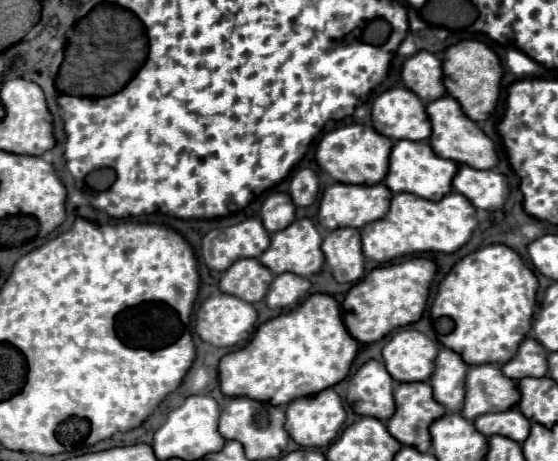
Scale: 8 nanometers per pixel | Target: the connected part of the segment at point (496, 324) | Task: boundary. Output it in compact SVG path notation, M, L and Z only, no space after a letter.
M488 245L466 255L440 283L430 309L432 319L450 317L456 323L454 331L438 337L438 341L462 355L468 365L508 363L532 327L536 289L538 279L532 269L506 245Z

